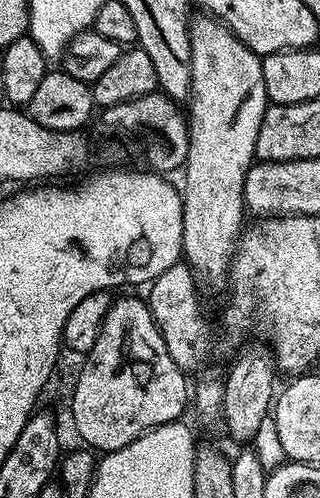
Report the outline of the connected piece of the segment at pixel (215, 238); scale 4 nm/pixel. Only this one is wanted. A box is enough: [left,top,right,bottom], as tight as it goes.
[182,16,270,295]

